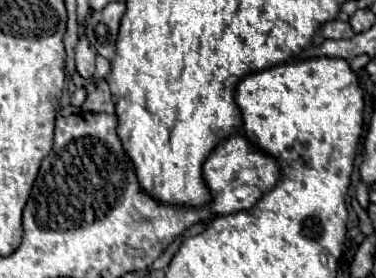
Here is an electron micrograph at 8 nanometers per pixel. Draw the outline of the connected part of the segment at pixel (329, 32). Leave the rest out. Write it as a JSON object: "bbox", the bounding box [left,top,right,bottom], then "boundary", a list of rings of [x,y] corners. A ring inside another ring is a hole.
{"bbox":[321,19,353,39],"boundary":[[[333,19],[333,21],[327,21],[325,25],[321,25],[321,35],[325,39],[349,39],[353,37],[353,29],[349,27],[349,23],[341,21],[341,19]]]}

